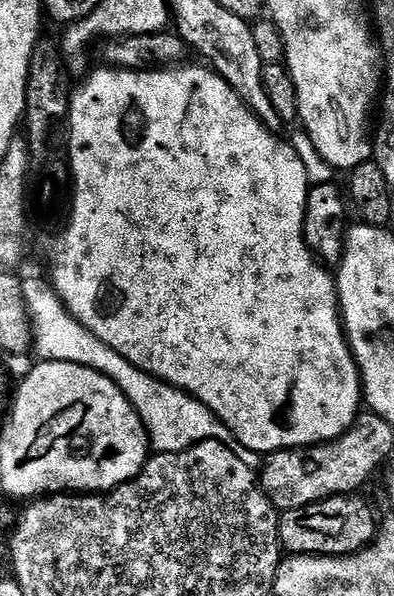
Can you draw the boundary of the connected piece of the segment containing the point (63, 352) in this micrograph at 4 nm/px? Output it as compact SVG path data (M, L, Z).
M24 277L22 284L26 309L33 314L33 320L31 319L33 342L36 350L38 348L40 352L39 356L46 361L81 364L103 374L103 366L99 366L99 362L91 362L91 358L95 358L99 350L111 350L109 346L71 315L46 277Z

